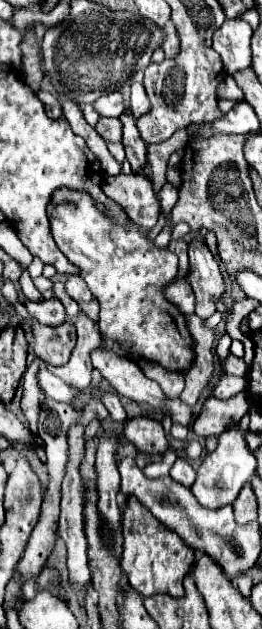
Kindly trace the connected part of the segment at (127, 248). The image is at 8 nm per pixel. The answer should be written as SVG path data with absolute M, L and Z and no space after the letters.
M58 189L50 205L50 225L58 249L80 269L80 277L100 301L98 325L102 335L118 341L140 359L186 373L192 367L194 343L184 315L164 297L164 287L176 279L178 257L168 249L158 249L138 225L118 227L110 223L88 193Z

